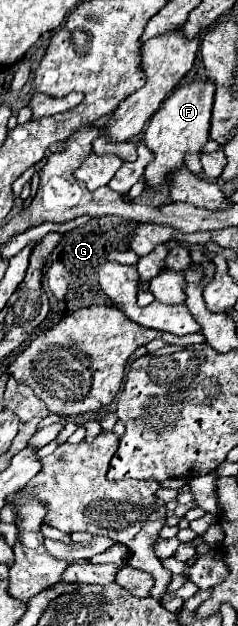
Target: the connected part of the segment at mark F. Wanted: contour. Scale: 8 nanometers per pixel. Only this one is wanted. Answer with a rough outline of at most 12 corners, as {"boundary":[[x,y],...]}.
{"boundary":[[212,80],[172,90],[150,118],[148,186],[210,140]]}

